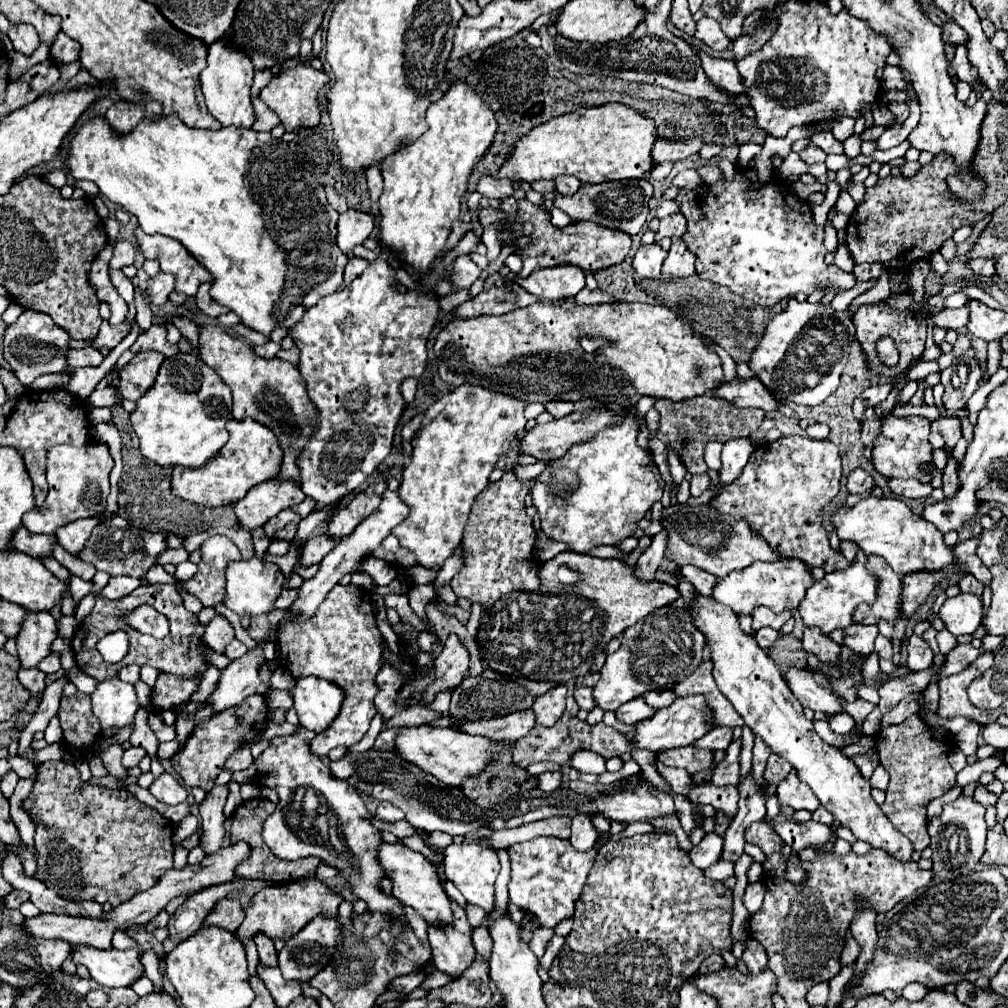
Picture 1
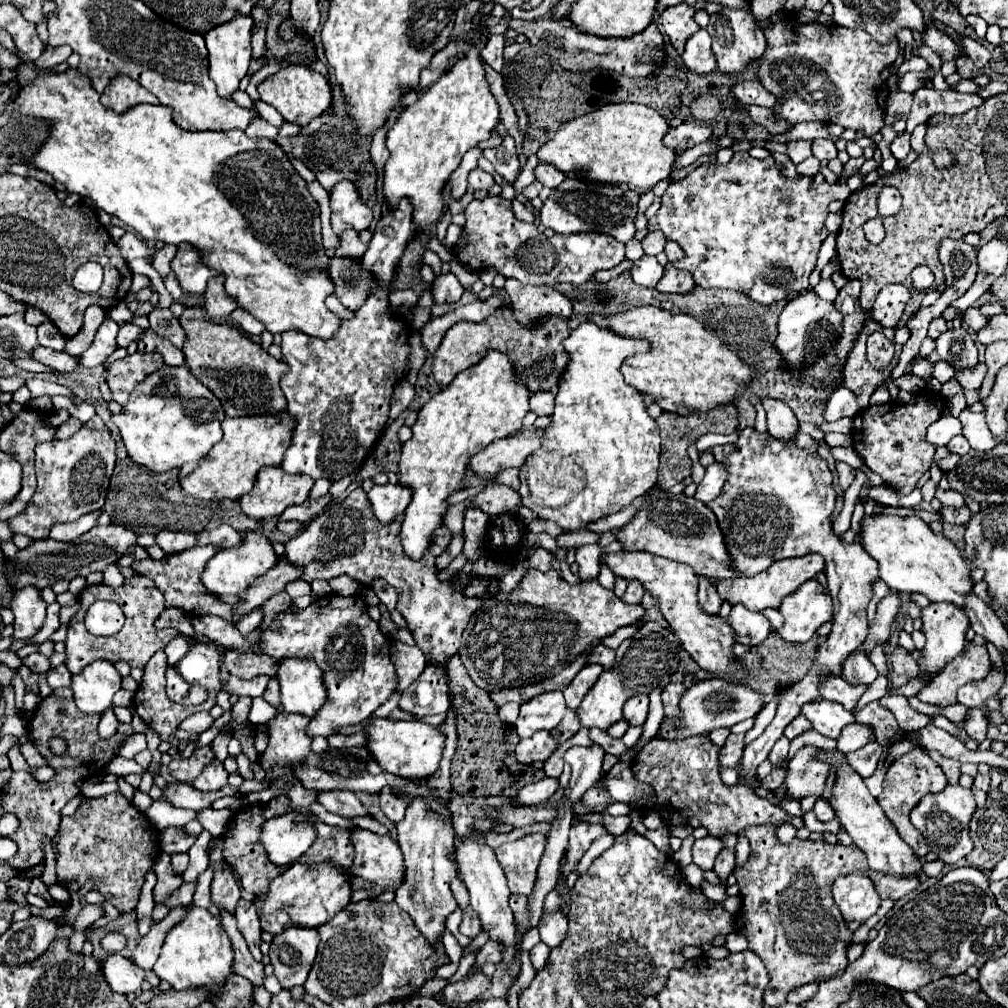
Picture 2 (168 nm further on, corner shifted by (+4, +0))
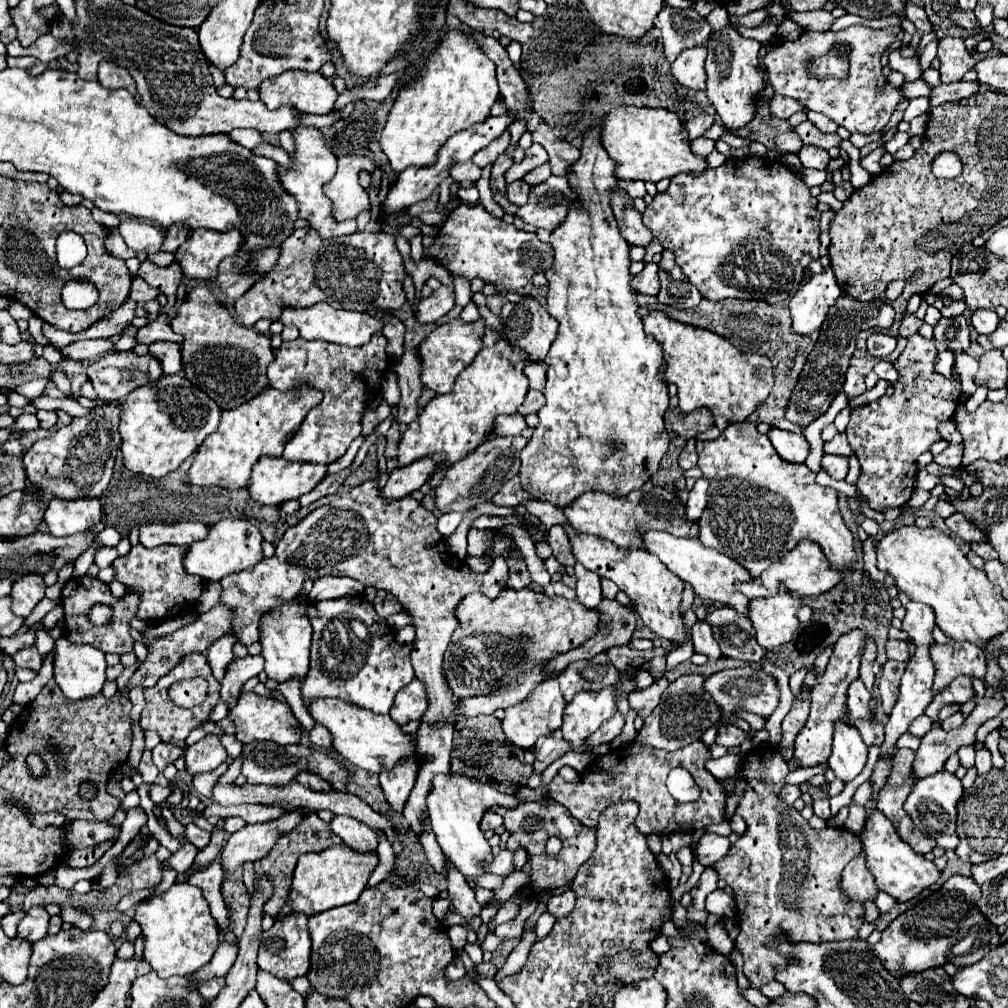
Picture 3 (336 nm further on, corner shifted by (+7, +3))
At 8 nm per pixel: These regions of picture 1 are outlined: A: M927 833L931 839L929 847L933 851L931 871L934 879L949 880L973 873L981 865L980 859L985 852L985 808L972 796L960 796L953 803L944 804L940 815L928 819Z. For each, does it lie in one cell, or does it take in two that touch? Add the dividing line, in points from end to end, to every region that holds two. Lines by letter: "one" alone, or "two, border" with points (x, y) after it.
A: one

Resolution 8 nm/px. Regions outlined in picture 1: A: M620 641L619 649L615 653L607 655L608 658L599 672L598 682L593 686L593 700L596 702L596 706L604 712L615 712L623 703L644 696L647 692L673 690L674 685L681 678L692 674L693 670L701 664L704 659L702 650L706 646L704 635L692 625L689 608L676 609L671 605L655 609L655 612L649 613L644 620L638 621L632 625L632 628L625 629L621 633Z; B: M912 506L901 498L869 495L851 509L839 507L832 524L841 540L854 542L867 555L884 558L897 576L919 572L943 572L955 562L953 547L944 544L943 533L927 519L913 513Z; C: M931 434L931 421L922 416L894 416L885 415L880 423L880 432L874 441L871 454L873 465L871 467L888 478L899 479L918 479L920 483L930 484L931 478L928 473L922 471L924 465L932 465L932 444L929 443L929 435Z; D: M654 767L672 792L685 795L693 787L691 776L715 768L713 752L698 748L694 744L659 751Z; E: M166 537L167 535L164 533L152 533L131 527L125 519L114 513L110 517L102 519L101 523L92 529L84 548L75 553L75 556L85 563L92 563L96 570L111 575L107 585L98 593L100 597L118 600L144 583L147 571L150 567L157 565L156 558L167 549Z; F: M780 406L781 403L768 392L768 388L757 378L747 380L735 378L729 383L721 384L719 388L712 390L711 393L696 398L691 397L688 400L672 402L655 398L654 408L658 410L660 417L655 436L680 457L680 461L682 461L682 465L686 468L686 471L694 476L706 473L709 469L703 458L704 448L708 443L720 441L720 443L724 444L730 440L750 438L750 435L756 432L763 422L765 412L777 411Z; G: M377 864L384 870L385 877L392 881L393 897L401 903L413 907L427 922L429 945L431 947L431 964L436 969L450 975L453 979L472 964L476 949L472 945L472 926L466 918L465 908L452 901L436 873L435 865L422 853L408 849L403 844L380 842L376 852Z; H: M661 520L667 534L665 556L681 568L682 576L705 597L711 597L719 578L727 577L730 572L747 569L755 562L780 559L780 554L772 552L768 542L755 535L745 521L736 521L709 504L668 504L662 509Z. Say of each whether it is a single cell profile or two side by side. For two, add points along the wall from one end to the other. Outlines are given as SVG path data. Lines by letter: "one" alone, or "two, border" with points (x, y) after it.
A: one
B: one
C: one
D: two, border (656, 758), (670, 766), (683, 768), (691, 775)
E: two, border (111, 576), (129, 575), (143, 580)
F: two, border (710, 393), (739, 406), (756, 407), (765, 411)
G: two, border (451, 900), (449, 907), (452, 917), (447, 924), (427, 923)
H: two, border (681, 568), (685, 564), (693, 564), (714, 574), (718, 578)

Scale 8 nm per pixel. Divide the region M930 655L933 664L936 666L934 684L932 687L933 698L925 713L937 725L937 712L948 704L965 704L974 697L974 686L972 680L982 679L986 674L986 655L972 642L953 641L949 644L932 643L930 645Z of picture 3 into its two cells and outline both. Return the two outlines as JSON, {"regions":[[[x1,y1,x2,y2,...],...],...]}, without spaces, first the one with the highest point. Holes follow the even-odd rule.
{"regions":[[[953,641,949,644,932,643,930,655,936,666,933,695,938,694,957,676,982,679,986,674,986,655,972,642]],[[961,675,951,681,946,688,943,688,938,694,933,695,925,713,937,725,937,712,948,704,965,704,974,697,974,686,972,686,972,677]]]}

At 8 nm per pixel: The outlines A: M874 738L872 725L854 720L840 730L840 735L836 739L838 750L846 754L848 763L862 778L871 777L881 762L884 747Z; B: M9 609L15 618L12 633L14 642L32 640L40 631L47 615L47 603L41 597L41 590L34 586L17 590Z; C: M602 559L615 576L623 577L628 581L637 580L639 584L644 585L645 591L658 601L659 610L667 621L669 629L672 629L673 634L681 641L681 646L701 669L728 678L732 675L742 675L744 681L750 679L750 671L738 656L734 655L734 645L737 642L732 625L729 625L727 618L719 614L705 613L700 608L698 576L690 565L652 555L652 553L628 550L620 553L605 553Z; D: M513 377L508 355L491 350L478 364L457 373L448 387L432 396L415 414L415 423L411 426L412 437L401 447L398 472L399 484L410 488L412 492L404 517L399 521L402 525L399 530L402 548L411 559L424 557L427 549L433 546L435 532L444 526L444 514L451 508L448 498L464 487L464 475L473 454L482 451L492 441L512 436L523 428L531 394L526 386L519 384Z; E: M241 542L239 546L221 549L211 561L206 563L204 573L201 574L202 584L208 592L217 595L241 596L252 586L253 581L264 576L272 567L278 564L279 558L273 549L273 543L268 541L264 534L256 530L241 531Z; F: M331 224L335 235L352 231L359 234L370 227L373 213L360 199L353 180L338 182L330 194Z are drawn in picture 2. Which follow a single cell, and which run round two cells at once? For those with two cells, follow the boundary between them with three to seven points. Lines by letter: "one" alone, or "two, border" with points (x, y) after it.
A: two, border (873, 738), (869, 743), (846, 754)
B: one
C: one
D: one
E: one
F: one

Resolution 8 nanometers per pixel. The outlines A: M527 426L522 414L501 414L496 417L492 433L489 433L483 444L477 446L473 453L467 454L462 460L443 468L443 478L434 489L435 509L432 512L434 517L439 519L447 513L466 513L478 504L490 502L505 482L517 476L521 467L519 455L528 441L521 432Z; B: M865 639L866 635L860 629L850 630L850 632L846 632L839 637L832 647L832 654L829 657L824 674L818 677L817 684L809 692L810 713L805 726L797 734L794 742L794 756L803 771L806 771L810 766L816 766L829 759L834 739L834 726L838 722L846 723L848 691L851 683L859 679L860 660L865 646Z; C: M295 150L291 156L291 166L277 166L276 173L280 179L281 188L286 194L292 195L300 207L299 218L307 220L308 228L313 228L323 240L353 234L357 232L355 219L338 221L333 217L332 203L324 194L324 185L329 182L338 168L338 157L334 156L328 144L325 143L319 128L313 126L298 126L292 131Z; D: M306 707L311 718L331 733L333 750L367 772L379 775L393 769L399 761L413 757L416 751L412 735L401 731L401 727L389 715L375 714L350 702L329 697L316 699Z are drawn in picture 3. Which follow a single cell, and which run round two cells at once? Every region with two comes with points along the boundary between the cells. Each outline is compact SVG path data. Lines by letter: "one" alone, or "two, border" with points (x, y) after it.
A: two, border (520, 435), (497, 436), (487, 439)
B: one
C: one
D: one

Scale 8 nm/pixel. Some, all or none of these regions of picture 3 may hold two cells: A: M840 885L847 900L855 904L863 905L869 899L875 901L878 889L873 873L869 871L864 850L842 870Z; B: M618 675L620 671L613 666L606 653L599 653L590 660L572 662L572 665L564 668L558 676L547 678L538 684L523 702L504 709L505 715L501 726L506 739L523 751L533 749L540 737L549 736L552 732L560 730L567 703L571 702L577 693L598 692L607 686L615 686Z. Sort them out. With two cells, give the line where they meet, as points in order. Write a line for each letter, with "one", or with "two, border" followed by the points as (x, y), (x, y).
A: one
B: two, border (557, 676), (560, 694), (567, 702)

